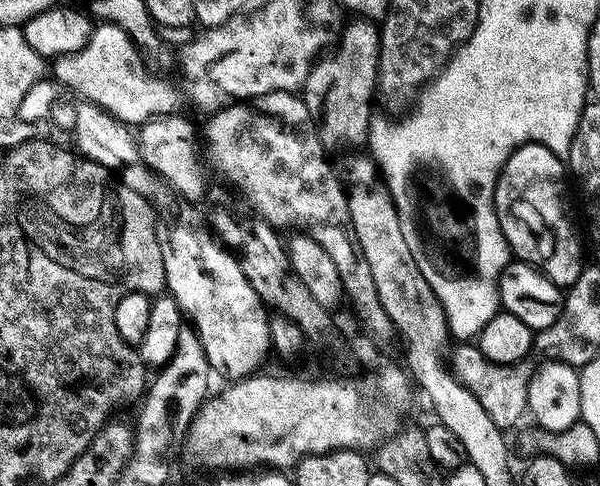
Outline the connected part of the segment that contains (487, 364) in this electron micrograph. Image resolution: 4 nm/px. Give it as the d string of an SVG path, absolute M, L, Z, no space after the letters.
M473 342L458 343L451 352L453 375L463 387L471 390L471 394L475 394L475 398L479 398L483 410L487 410L495 426L503 430L515 427L520 422L521 415L523 417L526 415L529 407L527 402L529 380L535 371L534 365L529 363L528 359L524 359L517 364L492 364Z

